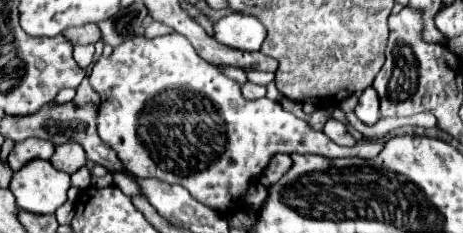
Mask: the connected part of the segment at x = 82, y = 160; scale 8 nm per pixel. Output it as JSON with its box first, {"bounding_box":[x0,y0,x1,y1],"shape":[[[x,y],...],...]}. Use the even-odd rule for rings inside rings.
{"bounding_box":[50,143,88,173],"shape":[[[64,143],[64,145],[56,145],[56,151],[50,157],[50,163],[60,171],[76,173],[80,167],[88,163],[88,159],[86,159],[86,153],[82,151],[82,145]]]}

